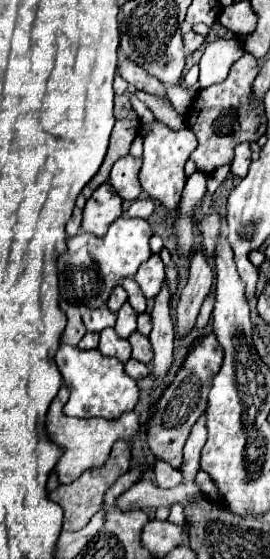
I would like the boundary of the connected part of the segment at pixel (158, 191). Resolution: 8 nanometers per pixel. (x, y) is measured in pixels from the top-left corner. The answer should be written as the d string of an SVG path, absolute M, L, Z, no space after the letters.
M155 121L155 123L147 123L147 135L145 135L143 143L145 143L143 167L141 167L141 173L139 173L141 187L149 197L157 199L165 207L165 211L171 215L179 209L181 191L183 191L185 181L187 181L187 177L183 173L183 167L185 167L189 155L195 151L197 139L191 133L191 129L171 131L163 123Z

